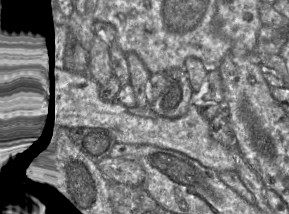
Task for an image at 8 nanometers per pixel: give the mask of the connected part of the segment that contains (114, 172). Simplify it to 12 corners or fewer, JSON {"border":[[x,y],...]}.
{"border":[[108,156],[98,167],[111,182],[143,185],[134,160]]}

